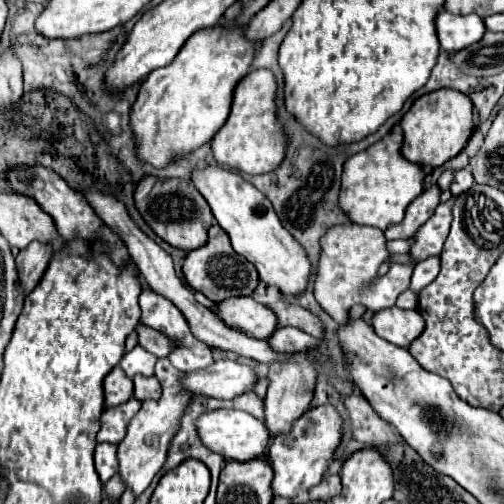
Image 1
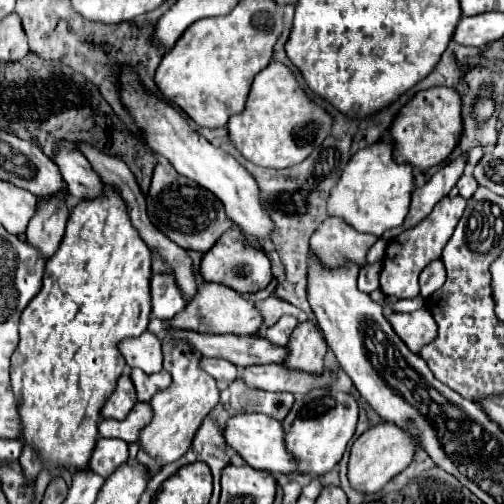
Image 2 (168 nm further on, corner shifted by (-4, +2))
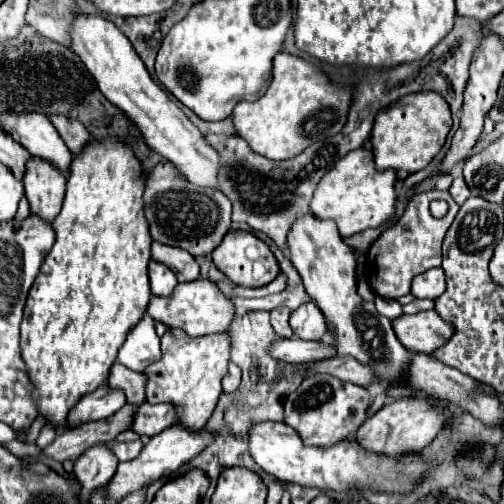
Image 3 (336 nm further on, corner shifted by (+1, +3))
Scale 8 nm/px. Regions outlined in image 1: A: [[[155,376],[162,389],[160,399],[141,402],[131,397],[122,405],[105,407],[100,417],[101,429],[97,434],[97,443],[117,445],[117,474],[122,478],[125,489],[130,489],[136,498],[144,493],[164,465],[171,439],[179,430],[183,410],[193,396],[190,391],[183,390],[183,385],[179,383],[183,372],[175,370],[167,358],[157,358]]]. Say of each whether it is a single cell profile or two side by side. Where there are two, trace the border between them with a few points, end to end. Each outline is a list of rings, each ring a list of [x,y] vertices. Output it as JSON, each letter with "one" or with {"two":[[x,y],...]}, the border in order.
{"A":{"two":[[141,402],[140,408],[127,422],[125,434],[117,444]]}}

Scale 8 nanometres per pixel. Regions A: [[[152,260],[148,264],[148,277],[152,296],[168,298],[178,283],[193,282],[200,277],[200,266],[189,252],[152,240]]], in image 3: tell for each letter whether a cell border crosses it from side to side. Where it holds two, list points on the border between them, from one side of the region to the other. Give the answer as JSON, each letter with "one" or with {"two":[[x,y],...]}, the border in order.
{"A":{"two":[[152,260],[164,263],[172,271],[178,282]]}}

